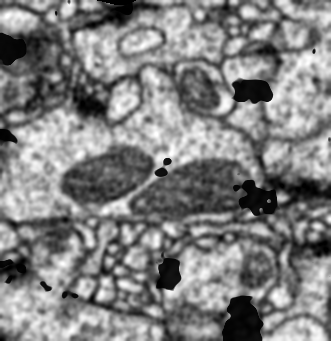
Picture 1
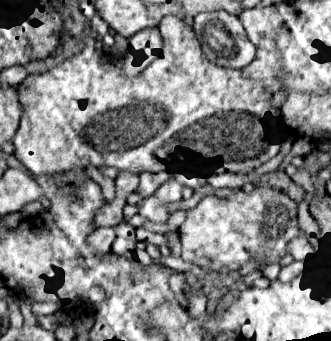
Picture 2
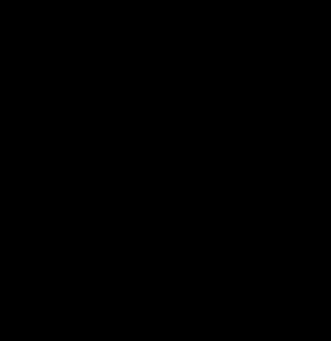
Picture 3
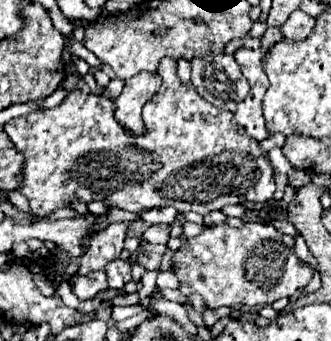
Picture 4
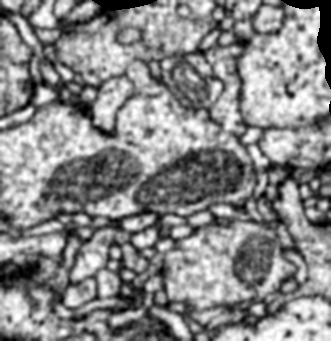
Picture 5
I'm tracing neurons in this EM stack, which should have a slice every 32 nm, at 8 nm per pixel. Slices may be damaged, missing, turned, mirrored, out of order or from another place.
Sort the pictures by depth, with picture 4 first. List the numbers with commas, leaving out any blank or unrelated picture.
4, 5, 2, 1

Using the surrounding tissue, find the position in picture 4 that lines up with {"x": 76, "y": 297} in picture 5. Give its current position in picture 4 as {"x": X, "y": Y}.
{"x": 88, "y": 286}

